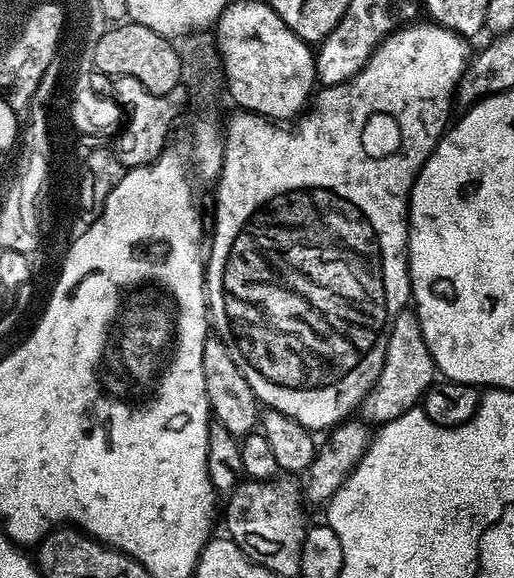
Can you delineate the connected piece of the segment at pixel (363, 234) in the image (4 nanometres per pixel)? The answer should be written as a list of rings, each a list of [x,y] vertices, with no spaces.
[[[410,22],[392,32],[391,35],[385,37],[378,44],[369,56],[369,60],[361,67],[361,72],[355,74],[347,82],[336,84],[330,88],[322,87],[320,91],[312,97],[311,107],[300,117],[298,126],[294,132],[288,132],[288,127],[282,126],[280,123],[274,122],[259,116],[256,112],[247,112],[244,110],[234,111],[234,116],[226,122],[225,128],[223,124],[223,135],[225,137],[225,161],[219,166],[221,172],[221,181],[217,184],[217,225],[213,228],[213,245],[207,248],[207,263],[205,266],[205,290],[207,293],[207,303],[209,306],[209,319],[211,321],[212,331],[215,333],[216,339],[223,342],[223,346],[227,346],[227,354],[231,354],[231,358],[235,361],[235,366],[239,366],[239,374],[243,374],[243,378],[247,378],[247,382],[255,390],[258,401],[266,409],[274,412],[282,412],[291,418],[295,418],[295,422],[299,422],[305,428],[310,430],[318,430],[317,428],[325,428],[324,430],[332,430],[350,415],[349,412],[358,407],[365,395],[367,395],[373,384],[379,378],[379,370],[383,370],[383,358],[387,354],[387,342],[391,334],[391,326],[395,322],[395,318],[400,312],[406,311],[407,305],[411,300],[411,289],[409,287],[409,258],[407,249],[409,246],[409,191],[417,177],[417,171],[425,165],[425,160],[433,152],[441,135],[445,132],[447,125],[450,123],[449,107],[454,107],[455,97],[457,95],[457,84],[461,80],[462,74],[465,72],[465,65],[471,59],[471,48],[468,48],[466,37],[457,35],[450,28],[444,28],[441,24],[432,22]]]

